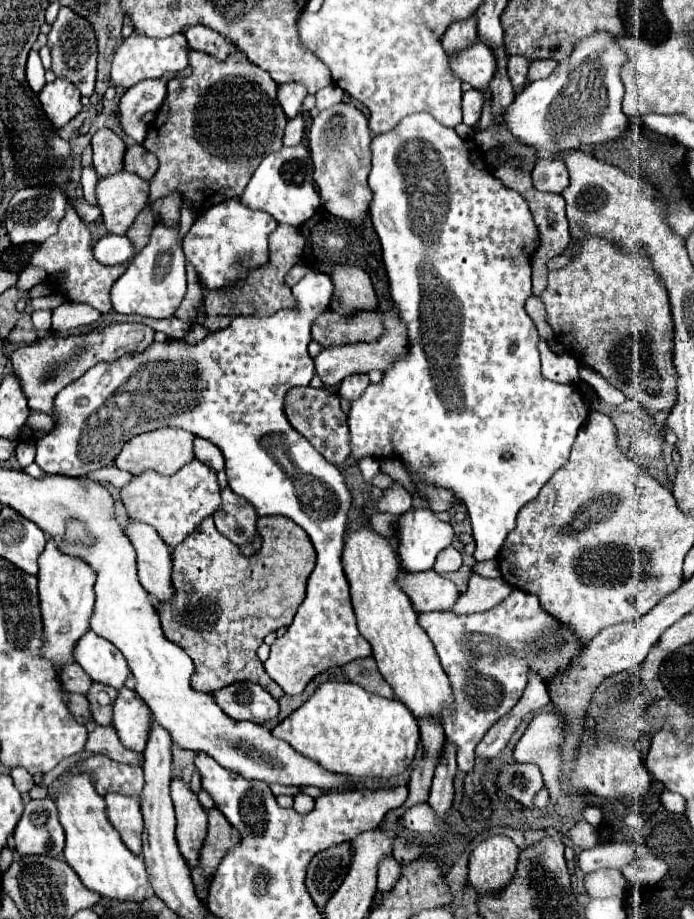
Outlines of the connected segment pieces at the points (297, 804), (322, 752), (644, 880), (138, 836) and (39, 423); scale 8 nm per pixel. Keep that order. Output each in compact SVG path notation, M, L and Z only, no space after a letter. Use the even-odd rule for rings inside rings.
M300 792L300 794L294 798L294 808L296 808L300 814L308 814L310 810L314 810L314 798Z
M352 682L322 684L314 692L314 696L306 704L302 704L296 712L292 712L284 722L280 722L272 730L272 734L288 742L298 754L318 762L324 770L346 774L346 776L356 776L356 778L366 778L366 776L388 778L388 776L402 774L412 764L416 750L418 750L418 740L420 740L418 720L410 714L406 706L402 706L402 702L370 694L362 690L362 686L352 684Z
M646 856L642 860L634 860L630 864L626 864L622 870L620 870L628 882L632 884L638 884L638 886L654 886L658 884L664 874L668 872L668 864L660 858L654 858L654 856Z
M106 794L106 810L112 826L120 832L122 842L132 850L132 854L142 854L142 814L140 814L140 800L122 796L122 794Z
M32 412L30 418L28 418L28 424L34 428L34 430L50 430L54 426L52 418L42 414L42 412Z

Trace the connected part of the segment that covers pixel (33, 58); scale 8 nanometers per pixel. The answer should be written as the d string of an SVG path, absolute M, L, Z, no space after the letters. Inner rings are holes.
M30 50L30 54L28 54L26 82L28 82L30 90L34 90L36 94L38 94L38 92L42 90L42 86L46 84L46 82L44 82L44 68L42 68L40 56L38 56L38 52L34 52L34 50Z

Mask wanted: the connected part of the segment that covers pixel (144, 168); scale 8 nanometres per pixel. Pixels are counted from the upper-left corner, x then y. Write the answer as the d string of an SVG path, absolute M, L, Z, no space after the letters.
M136 144L136 146L126 150L124 168L128 172L132 172L132 174L138 174L142 180L150 180L156 174L156 170L158 170L158 160L144 146Z

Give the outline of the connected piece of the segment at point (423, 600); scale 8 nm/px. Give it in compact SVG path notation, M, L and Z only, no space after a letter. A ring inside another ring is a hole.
M400 566L398 572L400 590L410 596L410 602L416 612L444 612L454 606L460 592L456 584L434 570L430 572L406 572Z

